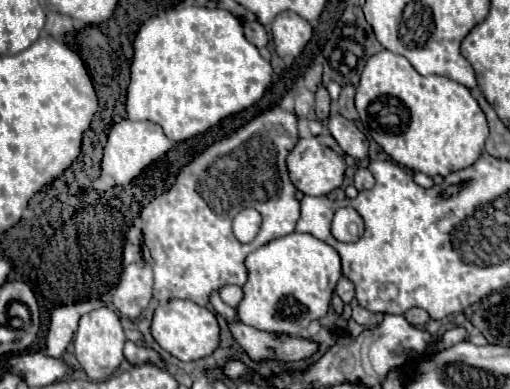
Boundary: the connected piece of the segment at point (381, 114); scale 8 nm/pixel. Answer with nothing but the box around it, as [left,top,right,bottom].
[356,50,488,176]

